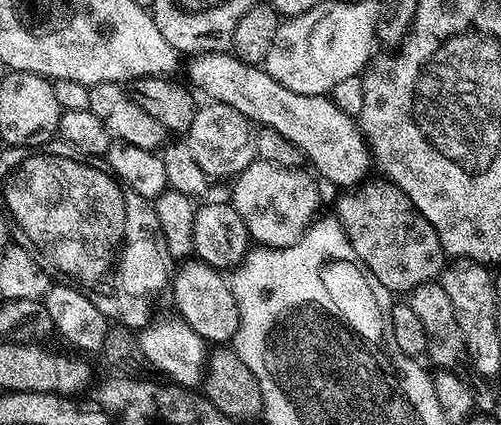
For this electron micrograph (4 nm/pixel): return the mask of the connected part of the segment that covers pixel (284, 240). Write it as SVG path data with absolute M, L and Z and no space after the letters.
M257 159L233 178L235 186L231 189L229 204L241 215L241 223L245 223L247 234L256 246L264 249L293 247L308 225L316 220L320 212L319 189L315 186L316 178L310 172L303 172L302 168L287 168Z

